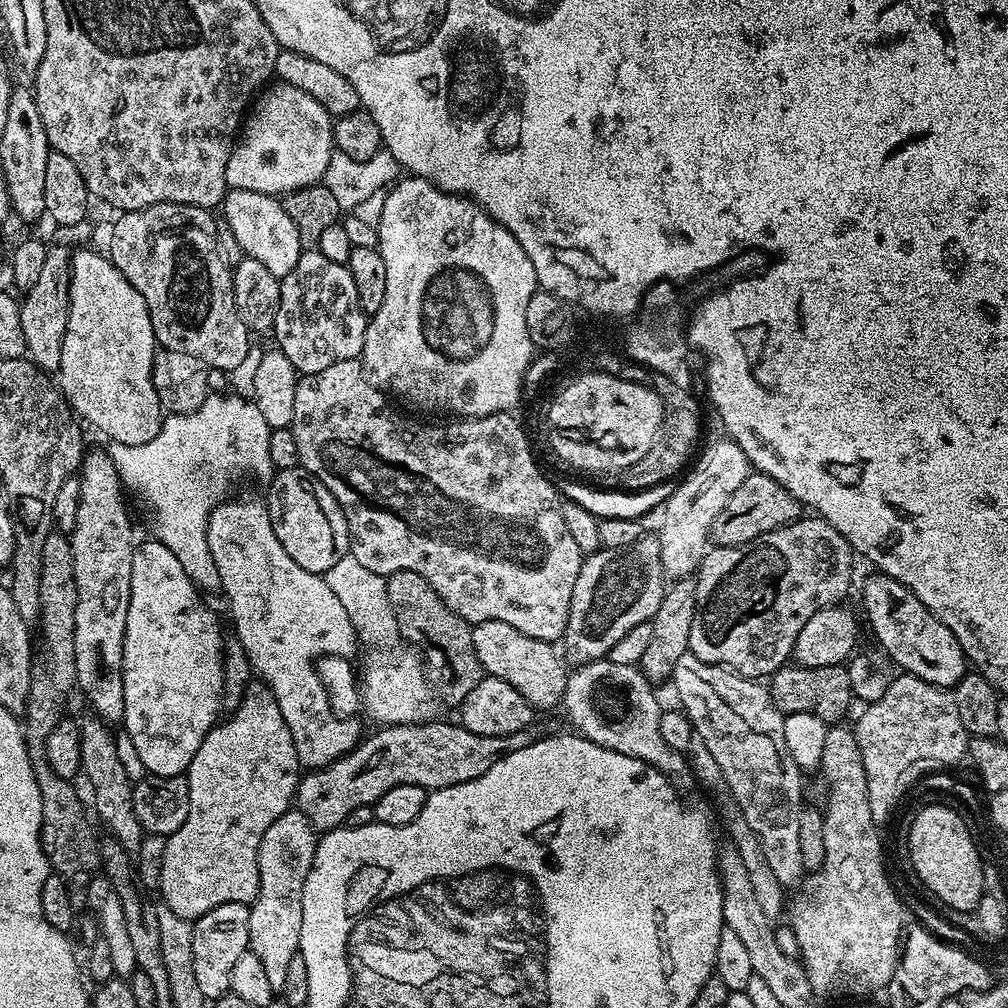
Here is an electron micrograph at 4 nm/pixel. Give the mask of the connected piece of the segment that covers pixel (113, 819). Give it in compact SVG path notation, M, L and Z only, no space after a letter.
M92 718L89 724L80 724L80 772L88 779L92 787L92 804L100 815L102 823L108 827L107 835L117 840L129 854L135 854L144 841L144 827L136 821L134 802L132 801L133 777L128 777L128 768L116 749L116 740L111 736L109 725L99 718Z

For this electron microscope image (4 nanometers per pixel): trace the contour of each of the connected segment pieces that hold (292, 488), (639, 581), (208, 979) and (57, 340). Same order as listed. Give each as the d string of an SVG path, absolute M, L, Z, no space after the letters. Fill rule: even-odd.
M291 468L277 471L271 477L268 486L266 503L270 522L274 526L274 534L278 534L278 542L282 542L282 550L286 550L286 554L290 554L290 558L294 558L294 562L298 562L298 566L302 566L302 570L322 574L326 570L330 570L330 566L336 565L342 557L349 555L348 523L344 517L342 506L338 506L334 494L330 494L330 490L326 490L326 486L322 486L322 482L318 482L318 478L311 476L304 468Z
M641 535L639 540L625 548L600 548L583 557L578 570L578 582L574 582L574 594L570 598L570 614L562 637L562 656L569 665L589 664L592 660L607 657L614 642L630 634L634 626L647 624L664 597L666 577L660 561L660 541L655 535Z
M222 902L222 906L214 906L214 910L191 921L194 979L198 982L198 990L202 990L205 1001L215 1002L231 993L230 973L239 956L249 951L251 913L251 907L242 902Z
M49 254L46 258L46 266L42 266L38 282L34 282L33 288L25 291L19 301L24 351L27 359L31 360L40 371L49 374L55 373L62 362L62 338L68 317L69 279L69 261L56 260L55 255Z

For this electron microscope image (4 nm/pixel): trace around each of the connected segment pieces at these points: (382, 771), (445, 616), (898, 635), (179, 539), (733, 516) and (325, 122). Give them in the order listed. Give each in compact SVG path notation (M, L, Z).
M443 718L427 724L393 724L381 727L373 736L365 735L360 743L340 760L324 768L301 775L296 788L295 807L312 823L317 833L331 832L347 821L350 810L374 805L386 790L394 786L422 786L429 790L458 786L470 778L482 778L494 762L514 750L532 743L534 736L525 730L509 736L487 736L466 730L463 724L447 724Z
M402 570L387 577L387 582L388 597L396 615L401 637L405 641L408 639L412 644L429 644L430 647L444 652L453 674L460 679L460 684L445 686L444 693L439 693L439 703L459 706L466 694L474 690L474 686L478 686L478 682L482 682L486 675L482 662L478 662L478 654L474 654L473 625L454 614L454 610L450 610L450 606L446 606L442 598L438 598L438 590L434 590L434 586L430 586L430 582L422 578L422 574L414 574L414 570Z
M883 574L871 575L864 580L864 612L868 615L868 624L872 627L873 634L876 635L875 643L891 658L893 665L907 675L922 678L922 682L930 682L939 688L955 688L956 683L970 668L958 638L942 621L934 618L934 614L930 614L930 610L926 610L922 602L918 602L916 595L906 586L902 586L902 582Z
M209 394L196 412L165 415L158 434L154 434L150 442L142 442L138 446L113 443L110 448L123 487L137 492L144 499L145 506L152 511L155 539L160 540L162 546L166 546L166 550L178 558L178 562L182 562L182 570L186 570L197 588L205 593L220 588L218 566L214 566L208 545L208 520L212 517L212 509L227 497L224 495L228 492L232 476L239 472L249 472L250 475L267 481L274 472L270 462L272 429L268 427L266 418L262 418L258 406L247 395L224 395L228 394Z
M752 470L749 471L746 482L742 482L742 486L738 486L738 490L730 494L730 502L726 502L722 514L714 518L710 529L710 540L713 545L721 548L742 546L770 530L794 523L801 519L801 516L802 506L796 501L794 494L786 490L786 486L778 486L774 478Z
M276 82L265 87L255 97L230 154L230 162L226 162L229 189L258 190L279 197L321 183L334 150L333 123L334 117L314 102L310 94L298 90L298 86Z

